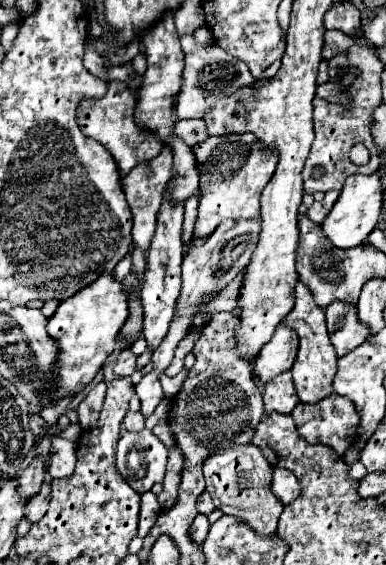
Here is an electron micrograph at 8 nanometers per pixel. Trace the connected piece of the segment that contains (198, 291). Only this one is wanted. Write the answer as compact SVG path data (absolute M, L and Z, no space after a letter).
M254 218L254 220L224 220L214 230L212 236L208 236L206 240L194 242L194 246L184 256L184 262L182 262L182 292L180 292L180 298L178 298L178 304L176 304L176 310L174 310L174 320L170 324L170 332L166 334L166 340L162 340L160 348L156 348L154 354L152 354L154 370L148 372L136 384L136 394L141 400L140 412L143 416L150 416L154 412L154 408L158 406L158 402L162 400L164 392L162 392L162 386L160 386L160 376L170 366L178 342L188 334L190 324L194 320L194 314L198 314L198 310L200 310L200 304L208 296L214 296L222 288L226 288L236 278L236 274L246 270L246 264L250 264L250 258L254 254L256 244L258 244L258 232L260 232L260 218Z

